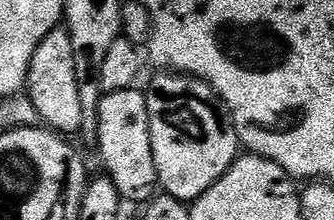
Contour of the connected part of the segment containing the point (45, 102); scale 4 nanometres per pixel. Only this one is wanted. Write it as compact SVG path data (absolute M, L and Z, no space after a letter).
M67 29L51 30L34 48L34 56L30 60L26 97L34 104L40 122L47 129L61 135L72 136L82 127L82 100L78 96L78 75L74 72L74 44L70 44Z

